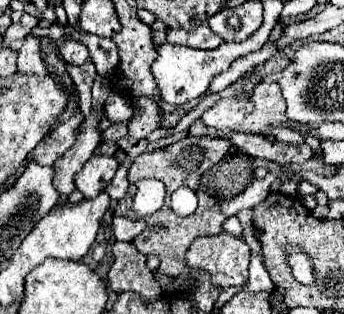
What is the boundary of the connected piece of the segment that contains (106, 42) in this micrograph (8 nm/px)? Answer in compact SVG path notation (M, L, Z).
M72 29L72 39L81 41L89 49L91 59L97 63L99 75L109 77L115 73L115 67L119 65L119 55L117 55L117 45L111 39L95 37L95 35L81 33L75 29Z

